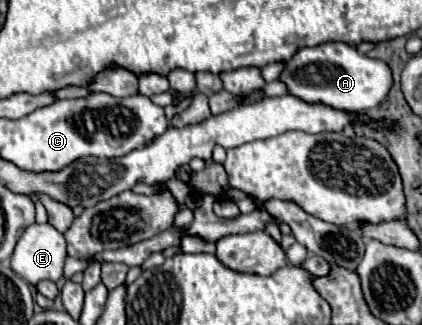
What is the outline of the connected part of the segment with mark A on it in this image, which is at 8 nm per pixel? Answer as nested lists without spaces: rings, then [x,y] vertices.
[[[325,43],[319,47],[303,47],[293,59],[283,63],[285,69],[279,75],[279,81],[287,85],[287,93],[305,101],[305,103],[323,103],[339,111],[365,111],[377,107],[391,89],[391,69],[367,55],[357,53],[357,49],[345,43]]]

